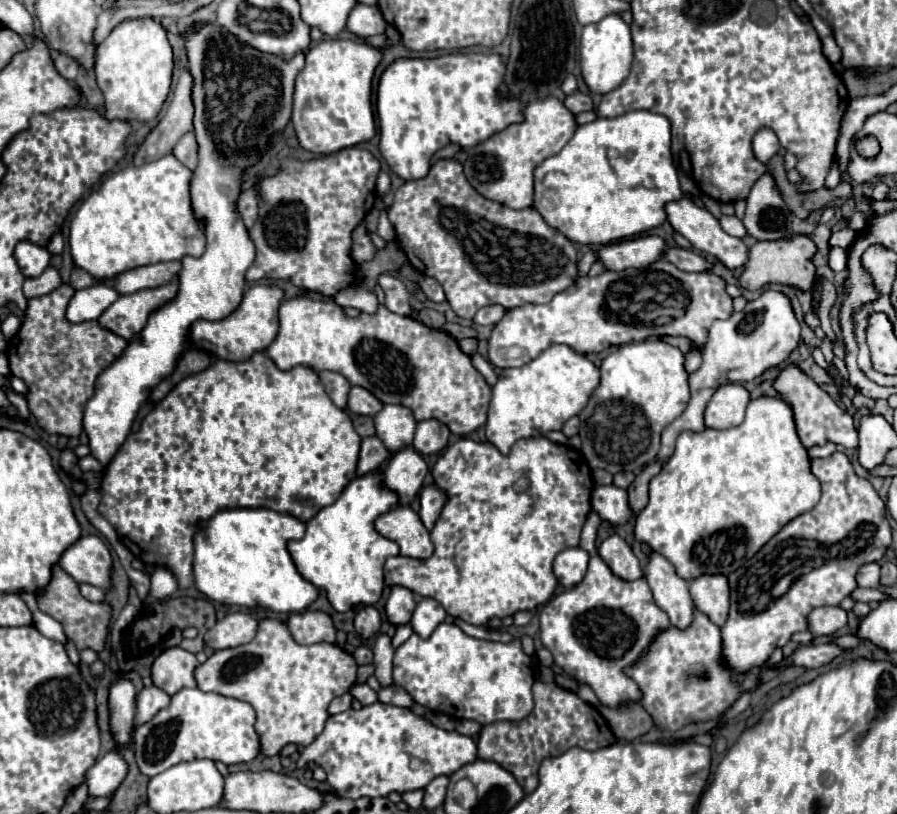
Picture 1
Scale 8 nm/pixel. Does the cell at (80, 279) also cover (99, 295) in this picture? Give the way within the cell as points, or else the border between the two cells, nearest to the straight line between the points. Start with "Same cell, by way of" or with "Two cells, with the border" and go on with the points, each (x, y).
Two cells, with the border (74, 291), (82, 290), (88, 288), (89, 286), (97, 285), (99, 282)

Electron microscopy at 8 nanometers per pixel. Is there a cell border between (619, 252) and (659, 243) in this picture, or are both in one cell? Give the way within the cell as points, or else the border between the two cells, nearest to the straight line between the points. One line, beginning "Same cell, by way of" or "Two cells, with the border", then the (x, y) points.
Same cell, by way of (638, 245)

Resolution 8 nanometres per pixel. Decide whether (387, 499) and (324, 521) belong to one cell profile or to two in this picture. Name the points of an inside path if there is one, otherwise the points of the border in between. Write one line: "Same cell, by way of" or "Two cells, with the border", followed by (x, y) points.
Same cell, by way of (371, 510), (360, 520), (337, 516)

